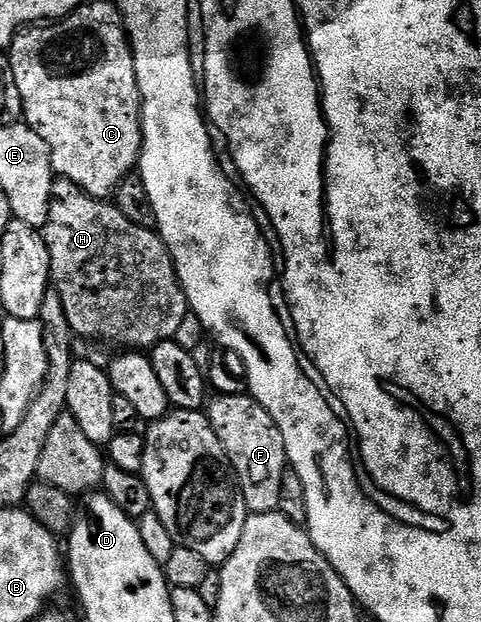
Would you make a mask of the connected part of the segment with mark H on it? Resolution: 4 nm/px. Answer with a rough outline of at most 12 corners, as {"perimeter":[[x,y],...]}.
{"perimeter":[[67,178],[44,237],[70,329],[169,342],[188,313],[151,227]]}

